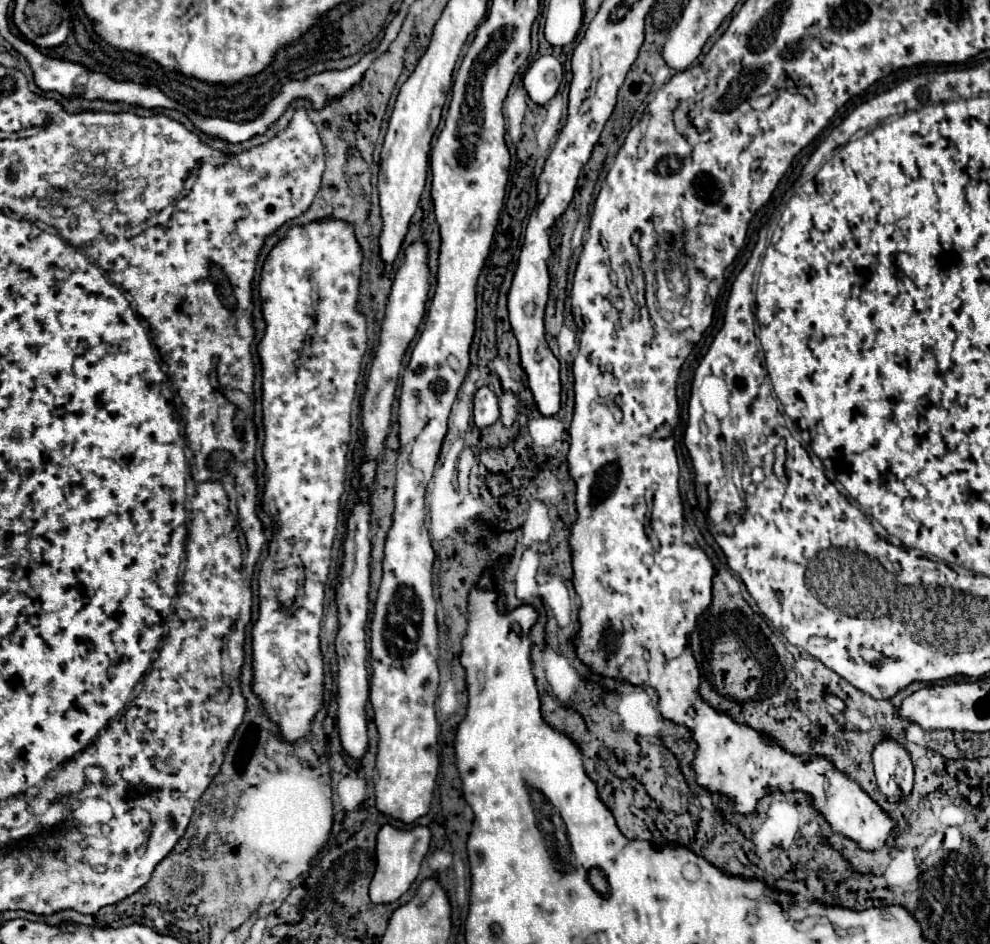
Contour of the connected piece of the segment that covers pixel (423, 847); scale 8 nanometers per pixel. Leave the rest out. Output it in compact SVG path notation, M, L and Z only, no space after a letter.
M390 823L382 825L376 837L376 873L370 883L370 899L372 903L392 903L402 893L408 891L412 881L420 871L420 863L430 847L430 829L424 825L416 825L412 829L398 829Z

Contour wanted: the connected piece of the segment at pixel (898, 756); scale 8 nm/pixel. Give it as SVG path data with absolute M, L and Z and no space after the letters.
M884 735L872 751L880 791L890 801L900 801L912 791L914 769L908 751L890 735Z

